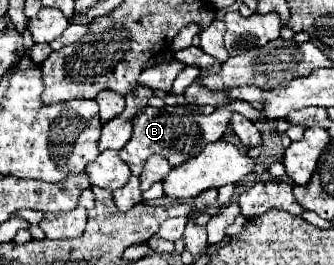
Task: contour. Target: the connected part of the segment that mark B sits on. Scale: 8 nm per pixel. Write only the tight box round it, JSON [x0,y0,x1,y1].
[118,101,264,176]

